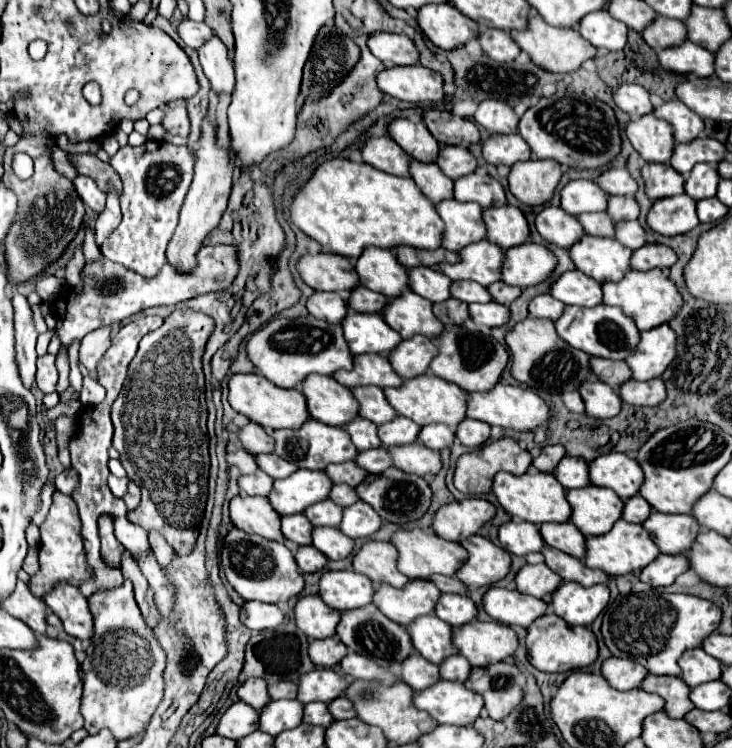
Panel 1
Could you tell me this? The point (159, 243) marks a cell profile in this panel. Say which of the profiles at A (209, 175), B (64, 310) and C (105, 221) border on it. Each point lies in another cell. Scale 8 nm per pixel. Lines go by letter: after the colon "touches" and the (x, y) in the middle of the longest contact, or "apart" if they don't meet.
A: touches (181, 206)
B: touches (131, 269)
C: touches (118, 224)

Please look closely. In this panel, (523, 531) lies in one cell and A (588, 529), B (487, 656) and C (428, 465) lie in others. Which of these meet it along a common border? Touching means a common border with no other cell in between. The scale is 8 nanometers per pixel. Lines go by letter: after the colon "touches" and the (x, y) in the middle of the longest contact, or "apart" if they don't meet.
A: apart
B: apart
C: apart

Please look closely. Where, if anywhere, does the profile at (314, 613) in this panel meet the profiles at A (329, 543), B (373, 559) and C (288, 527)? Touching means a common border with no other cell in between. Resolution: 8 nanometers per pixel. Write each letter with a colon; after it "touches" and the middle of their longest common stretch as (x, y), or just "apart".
A: apart
B: apart
C: apart

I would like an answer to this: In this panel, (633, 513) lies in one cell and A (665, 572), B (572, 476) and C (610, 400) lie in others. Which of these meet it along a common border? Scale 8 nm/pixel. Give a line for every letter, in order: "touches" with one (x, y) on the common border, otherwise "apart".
A: apart
B: apart
C: apart

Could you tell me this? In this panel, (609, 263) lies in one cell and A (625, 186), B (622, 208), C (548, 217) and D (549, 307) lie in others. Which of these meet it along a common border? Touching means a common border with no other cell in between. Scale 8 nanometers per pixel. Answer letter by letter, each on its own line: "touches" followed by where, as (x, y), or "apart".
A: apart
B: apart
C: touches (577, 241)
D: apart

